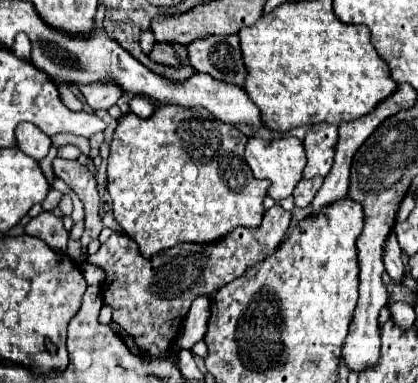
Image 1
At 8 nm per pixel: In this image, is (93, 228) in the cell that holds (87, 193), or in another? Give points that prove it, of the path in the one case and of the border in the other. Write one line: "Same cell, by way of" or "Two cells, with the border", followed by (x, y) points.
Same cell, by way of (92, 211)

